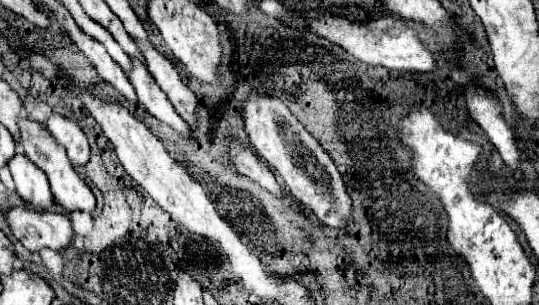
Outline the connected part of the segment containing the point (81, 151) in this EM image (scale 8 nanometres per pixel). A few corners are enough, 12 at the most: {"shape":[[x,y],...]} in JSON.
{"shape":[[50,115],[50,135],[66,147],[72,165],[86,165],[90,145],[82,127]]}

